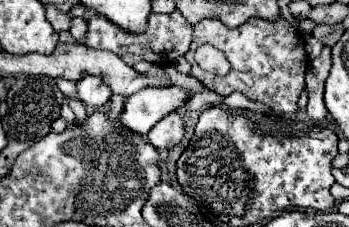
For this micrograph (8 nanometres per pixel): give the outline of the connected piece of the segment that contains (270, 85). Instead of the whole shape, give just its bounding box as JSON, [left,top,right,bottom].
[186,16,308,114]

